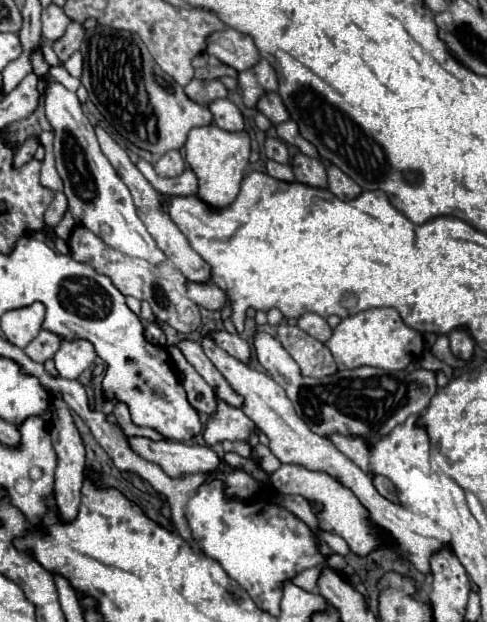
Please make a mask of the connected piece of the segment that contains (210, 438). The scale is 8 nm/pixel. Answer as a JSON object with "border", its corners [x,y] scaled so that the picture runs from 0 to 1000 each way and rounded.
{"border":[[[446,643],[446,659],[417,688],[417,707],[425,717],[441,717],[462,707],[507,711],[515,695],[532,698],[532,688],[499,666],[495,656],[470,653],[462,643]]]}

